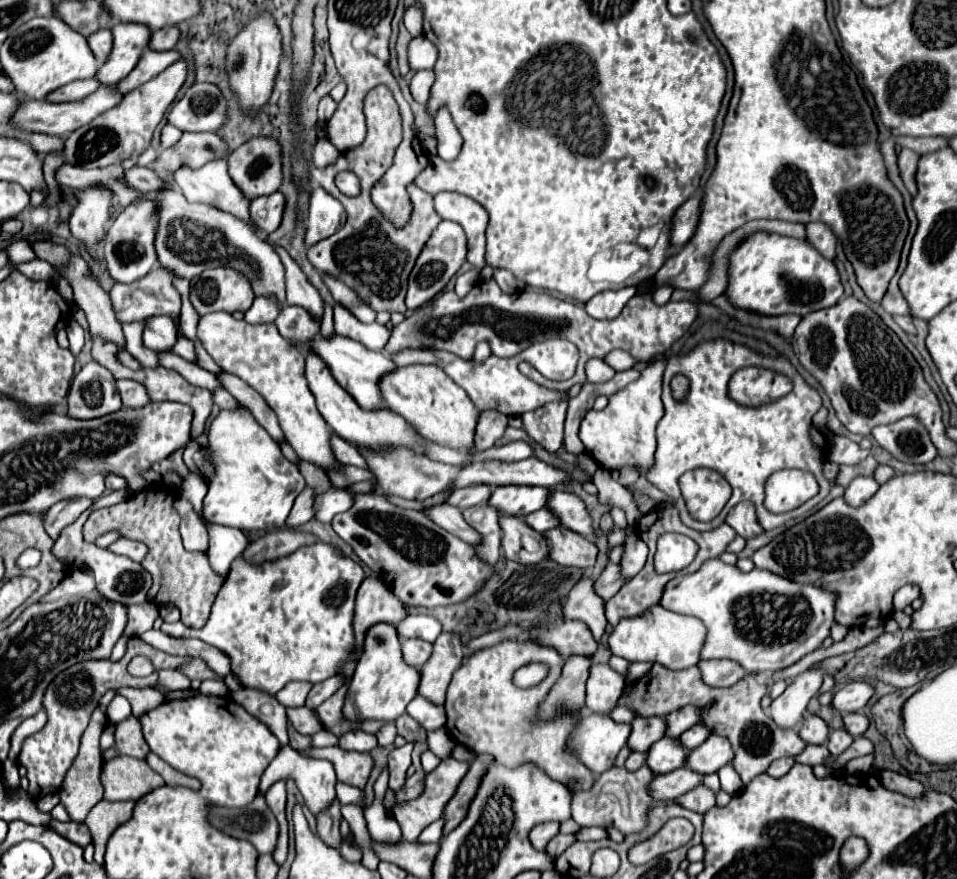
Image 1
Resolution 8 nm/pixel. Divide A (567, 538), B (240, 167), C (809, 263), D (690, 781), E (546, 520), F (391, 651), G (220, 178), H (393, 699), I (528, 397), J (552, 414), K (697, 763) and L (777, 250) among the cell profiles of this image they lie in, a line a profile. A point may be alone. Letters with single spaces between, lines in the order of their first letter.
A
B
C L
D
E
F H
G
I
J
K

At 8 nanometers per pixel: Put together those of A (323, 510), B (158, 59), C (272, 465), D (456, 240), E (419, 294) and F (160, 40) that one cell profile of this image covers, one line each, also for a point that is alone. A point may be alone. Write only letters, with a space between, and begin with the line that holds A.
A
B
C
D E
F

